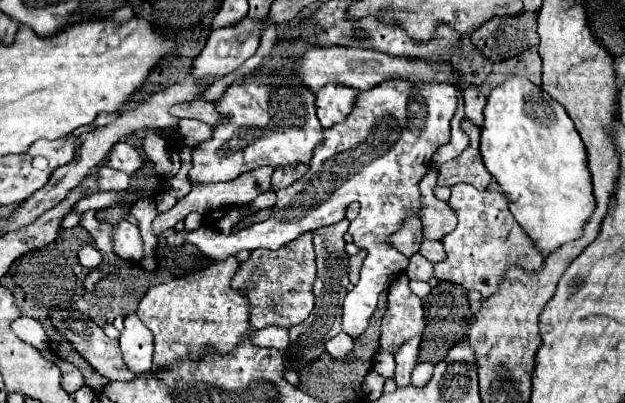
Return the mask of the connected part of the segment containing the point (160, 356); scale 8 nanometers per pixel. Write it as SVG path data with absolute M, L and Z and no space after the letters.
M229 256L223 262L213 262L205 270L191 272L147 290L139 304L137 316L151 328L155 336L155 366L169 366L181 358L201 358L207 346L213 346L223 354L233 350L243 332L249 328L251 308L247 296L241 294L241 290L231 288L231 280L239 266L241 260Z

